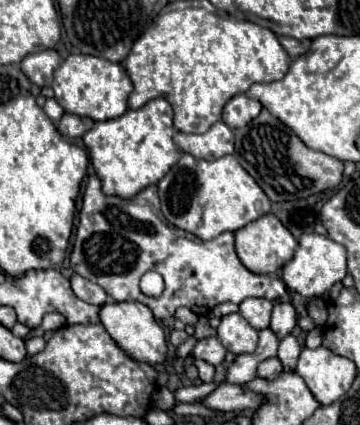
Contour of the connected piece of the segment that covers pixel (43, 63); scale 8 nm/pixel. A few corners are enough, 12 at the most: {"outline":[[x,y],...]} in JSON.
{"outline":[[54,49],[32,53],[22,61],[26,77],[48,87],[60,65]]}

